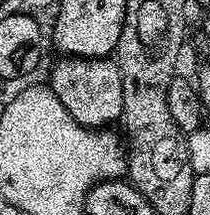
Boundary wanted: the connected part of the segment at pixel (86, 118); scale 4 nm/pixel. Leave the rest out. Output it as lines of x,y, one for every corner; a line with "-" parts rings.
62,57
50,71
48,86
56,93
60,105
72,113
72,117
85,127
106,129
117,124
122,117
124,105
124,81
113,58
75,59

